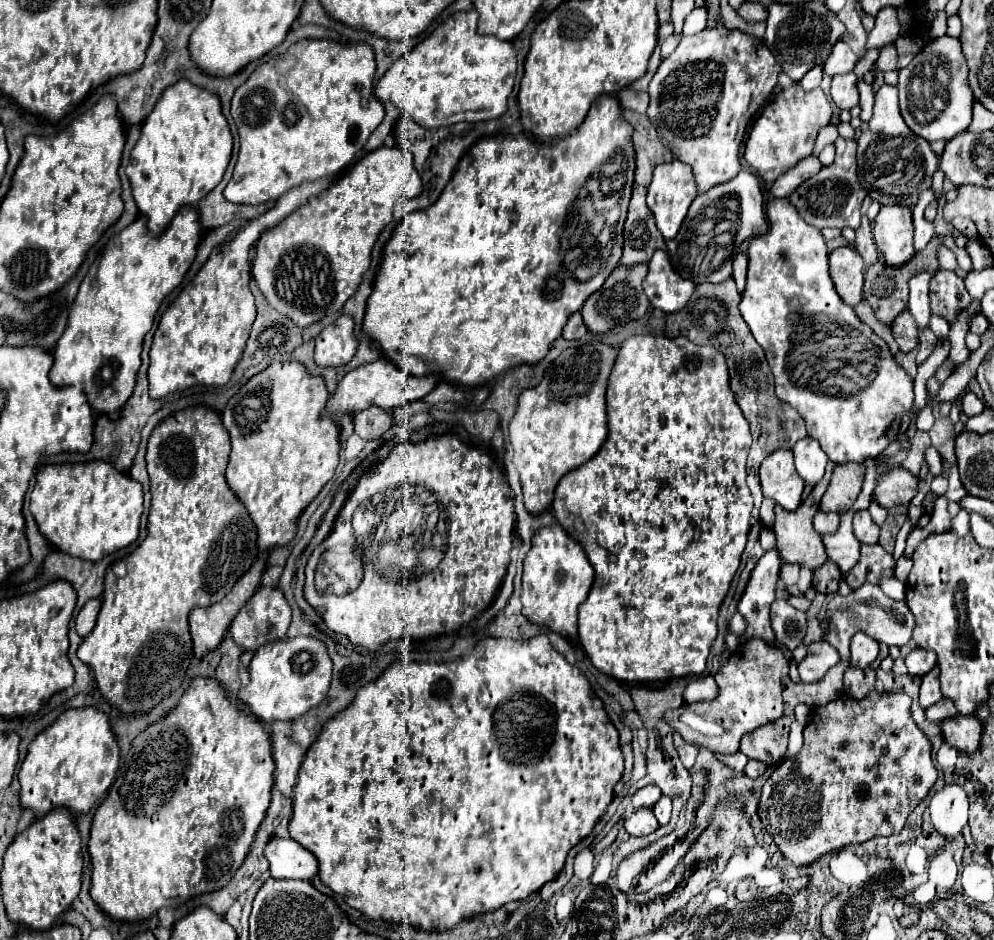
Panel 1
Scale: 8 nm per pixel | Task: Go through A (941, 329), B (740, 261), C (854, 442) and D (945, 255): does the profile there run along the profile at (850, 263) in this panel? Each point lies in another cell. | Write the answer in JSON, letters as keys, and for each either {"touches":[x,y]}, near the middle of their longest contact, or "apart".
{"A":"apart","B":"apart","C":{"touches":[834,285]},"D":"apart"}

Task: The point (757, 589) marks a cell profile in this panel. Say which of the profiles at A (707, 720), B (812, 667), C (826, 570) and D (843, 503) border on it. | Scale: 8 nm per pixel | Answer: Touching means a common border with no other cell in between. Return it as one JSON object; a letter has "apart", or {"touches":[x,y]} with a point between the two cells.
{"A":{"touches":[759,638]},"B":"apart","C":"apart","D":"apart"}

